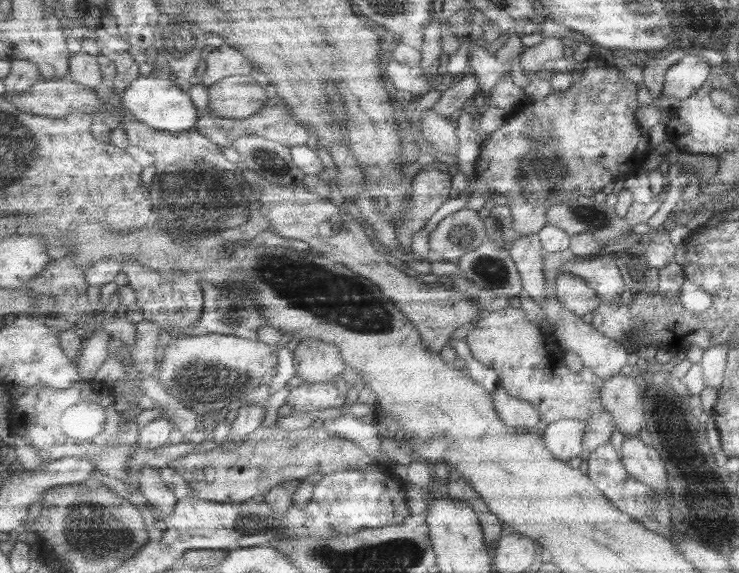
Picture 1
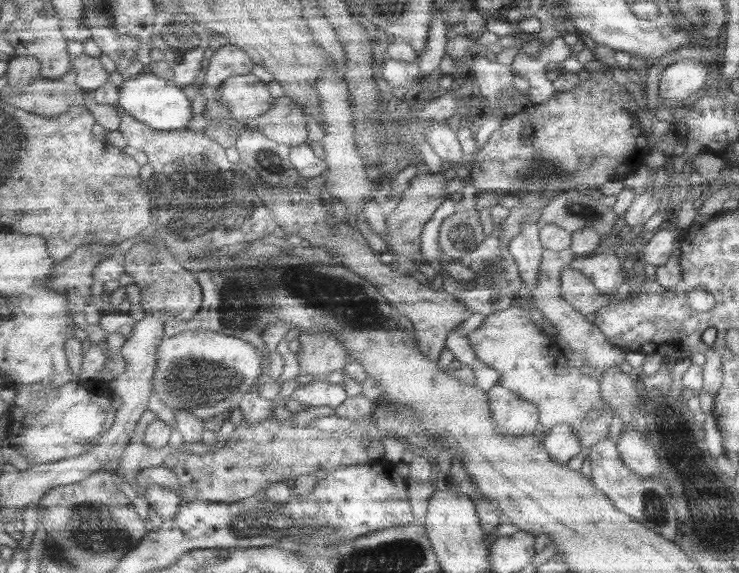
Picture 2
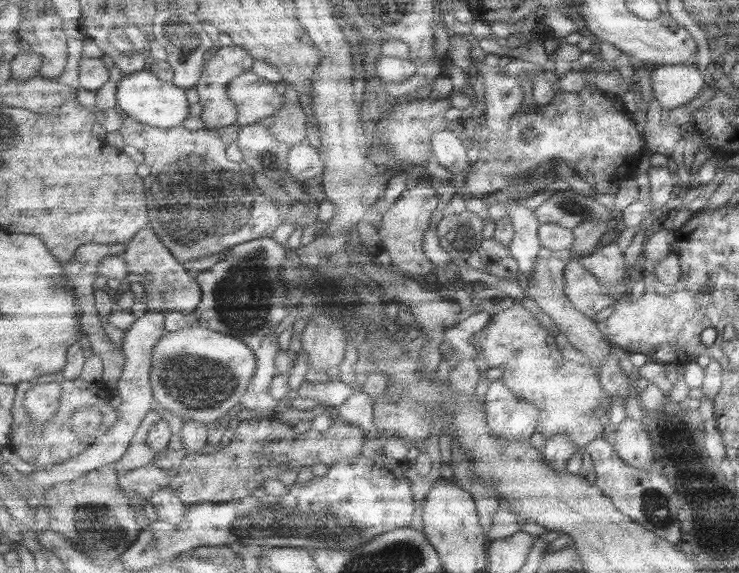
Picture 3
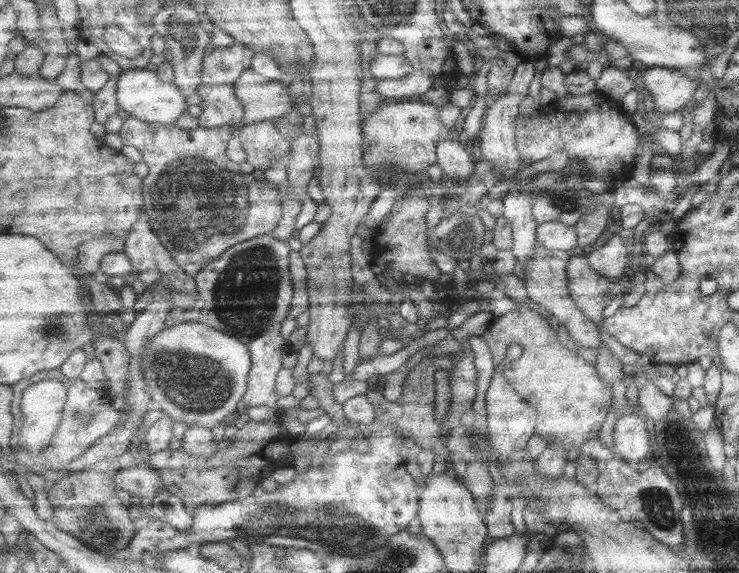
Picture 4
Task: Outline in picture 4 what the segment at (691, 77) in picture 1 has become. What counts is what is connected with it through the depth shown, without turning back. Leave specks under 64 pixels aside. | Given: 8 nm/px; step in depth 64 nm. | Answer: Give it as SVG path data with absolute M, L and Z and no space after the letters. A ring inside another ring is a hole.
M643 68L641 82L655 102L657 114L667 116L689 104L689 98L697 88L699 78L693 80L691 76L669 68Z

